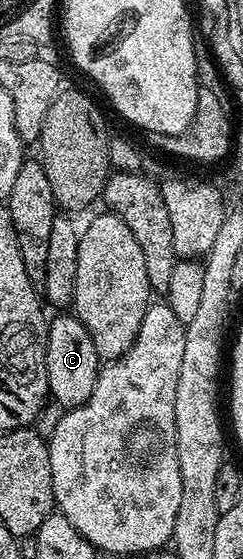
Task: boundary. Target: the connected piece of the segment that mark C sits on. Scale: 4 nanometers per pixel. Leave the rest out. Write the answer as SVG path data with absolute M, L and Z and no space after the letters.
M59 313L47 328L47 356L45 357L45 373L47 374L47 390L52 400L60 403L60 408L70 409L89 401L93 393L93 385L97 385L97 377L101 360L97 353L97 345L93 345L93 337L89 337L89 329L74 313Z

